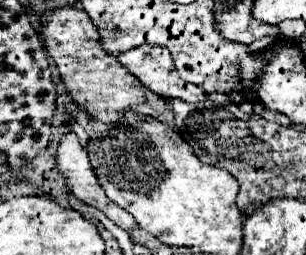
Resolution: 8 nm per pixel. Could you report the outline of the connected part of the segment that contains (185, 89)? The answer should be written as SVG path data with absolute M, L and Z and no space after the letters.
M143 44L139 48L119 54L117 60L133 76L137 76L141 84L145 84L149 90L153 90L159 96L179 98L191 104L199 104L207 100L207 94L201 88L179 78L177 68L173 66L171 60L171 52L167 48Z

